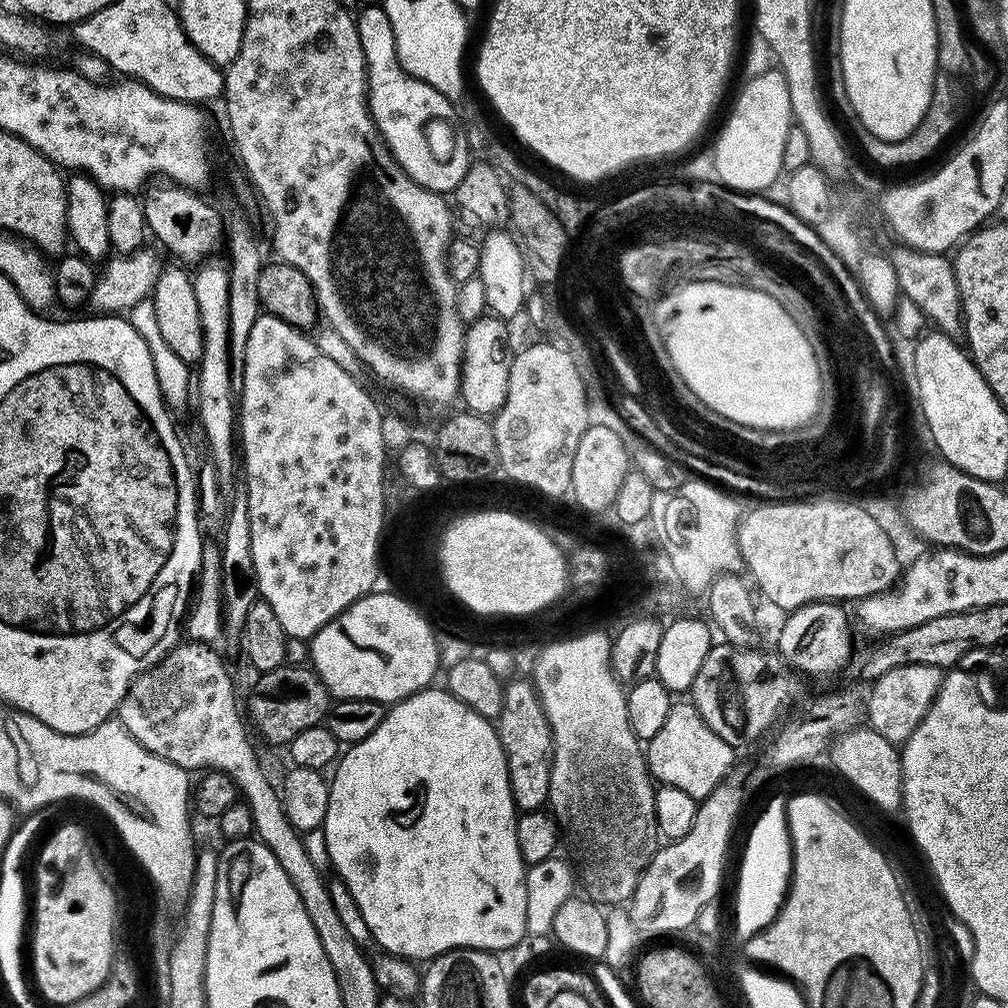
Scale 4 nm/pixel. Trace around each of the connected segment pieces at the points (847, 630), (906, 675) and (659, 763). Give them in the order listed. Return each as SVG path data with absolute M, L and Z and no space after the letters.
M816 600L793 608L787 613L780 628L780 652L793 664L795 671L809 672L812 676L832 676L849 667L854 655L852 628L848 616L839 603L831 600Z
M907 664L894 666L894 670L886 670L886 674L877 676L871 681L872 688L866 692L867 727L874 729L892 746L903 745L905 738L920 724L921 718L932 707L942 687L941 669L925 664Z
M672 706L668 720L662 723L656 736L646 744L648 770L653 781L682 790L697 802L710 794L708 788L700 788L700 776L708 776L708 780L712 780L712 760L716 760L716 752L720 752L720 744L712 740L711 730L704 725L703 717L692 706Z

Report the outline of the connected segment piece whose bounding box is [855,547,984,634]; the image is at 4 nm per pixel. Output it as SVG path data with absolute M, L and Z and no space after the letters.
M932 548L920 555L903 573L899 590L879 592L878 595L866 596L857 603L856 614L862 625L880 634L891 634L902 629L913 628L930 618L945 616L948 613L968 612L980 608L980 592L984 592L984 584L980 584L980 556L974 556L956 548Z

